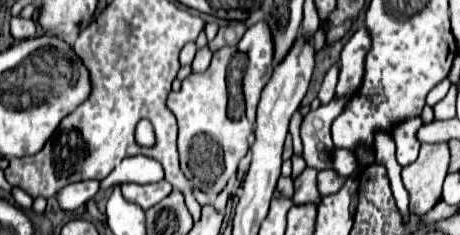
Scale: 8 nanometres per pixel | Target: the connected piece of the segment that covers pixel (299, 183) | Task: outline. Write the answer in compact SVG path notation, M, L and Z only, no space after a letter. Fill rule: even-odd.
M304 168L304 172L294 178L294 204L320 204L322 202L322 194L318 192L318 170L316 168Z

